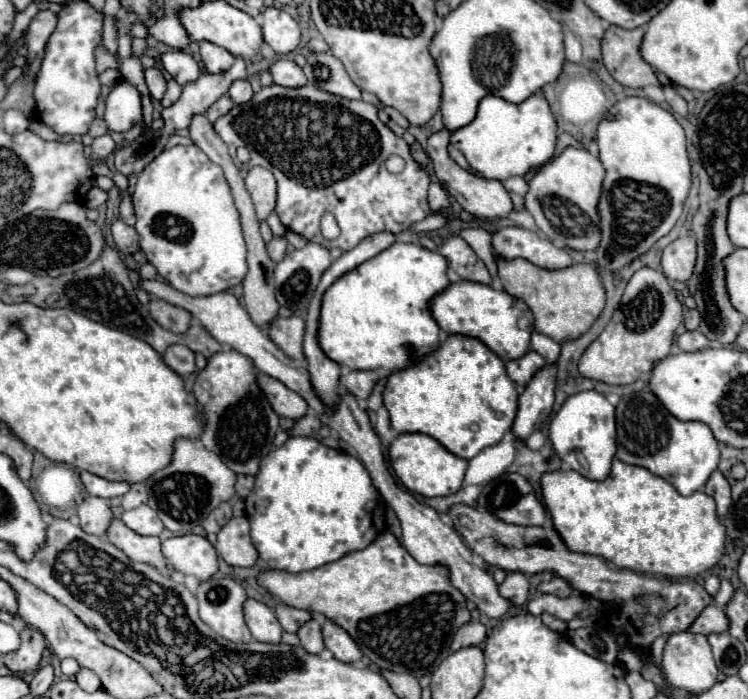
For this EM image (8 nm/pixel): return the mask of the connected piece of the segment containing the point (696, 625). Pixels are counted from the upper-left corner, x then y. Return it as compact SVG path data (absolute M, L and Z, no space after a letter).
M709 604L707 608L703 608L703 612L697 616L697 620L689 626L691 632L699 632L699 634L725 632L727 628L729 628L729 620L727 620L725 612L715 604Z

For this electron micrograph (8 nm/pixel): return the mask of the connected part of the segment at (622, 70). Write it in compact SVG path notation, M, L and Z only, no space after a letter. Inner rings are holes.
M611 26L607 28L601 40L605 68L617 82L629 88L659 84L653 68L639 54L641 38L643 38L643 28L625 30L619 26Z

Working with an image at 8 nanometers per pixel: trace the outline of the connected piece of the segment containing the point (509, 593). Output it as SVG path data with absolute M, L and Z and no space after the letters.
M509 572L503 584L499 586L499 594L509 598L517 606L525 604L529 596L529 578L523 572Z

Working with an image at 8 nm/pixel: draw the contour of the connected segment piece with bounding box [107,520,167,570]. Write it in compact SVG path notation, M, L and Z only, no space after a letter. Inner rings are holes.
M123 520L111 522L111 526L107 530L107 538L113 546L123 550L135 562L151 564L157 570L167 566L167 560L161 552L161 540L157 536L141 536L141 534L133 532L131 528L127 528L123 524Z

